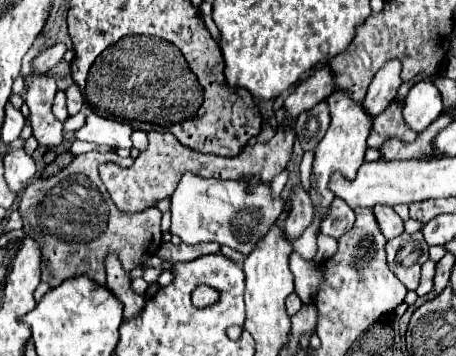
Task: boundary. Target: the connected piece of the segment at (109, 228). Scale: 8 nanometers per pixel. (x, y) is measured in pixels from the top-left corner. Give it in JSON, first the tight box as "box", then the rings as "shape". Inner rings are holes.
{"box":[18,151,162,287],"shape":[[[114,151],[78,155],[60,173],[28,183],[22,193],[18,211],[22,213],[24,229],[30,233],[30,237],[34,237],[34,241],[38,241],[42,249],[42,281],[50,287],[58,287],[68,277],[82,273],[104,285],[106,253],[118,253],[122,267],[126,271],[132,271],[160,247],[162,213],[156,207],[144,209],[144,213],[122,213],[108,197],[108,191],[98,177],[98,165],[108,161],[126,167],[134,159],[122,159]]]}

